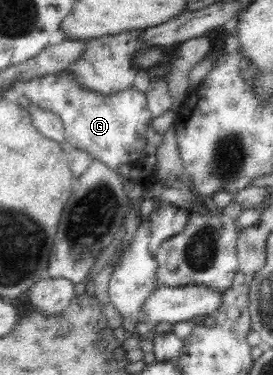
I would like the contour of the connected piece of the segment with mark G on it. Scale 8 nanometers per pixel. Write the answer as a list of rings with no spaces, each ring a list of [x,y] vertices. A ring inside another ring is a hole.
[[[64,71],[29,79],[23,83],[23,93],[32,103],[60,116],[65,128],[65,141],[70,143],[72,149],[83,149],[91,160],[97,159],[112,171],[117,171],[124,178],[128,190],[136,183],[141,183],[144,189],[158,181],[155,172],[157,151],[164,135],[159,135],[152,126],[154,117],[147,107],[147,95],[144,92],[133,86],[112,95],[98,94],[88,88],[82,88],[72,74],[66,74]]]

